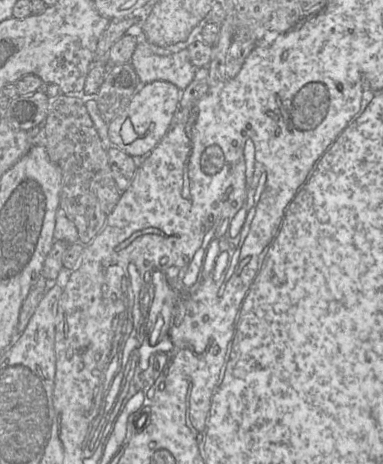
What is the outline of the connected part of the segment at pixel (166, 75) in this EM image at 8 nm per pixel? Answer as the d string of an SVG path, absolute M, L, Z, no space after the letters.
M137 43L130 63L141 84L166 81L181 91L192 82L197 70L190 60L187 49L160 56L154 54L147 43Z

